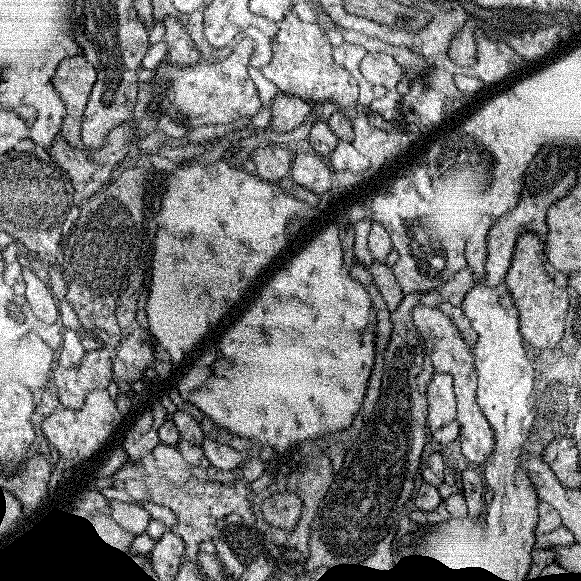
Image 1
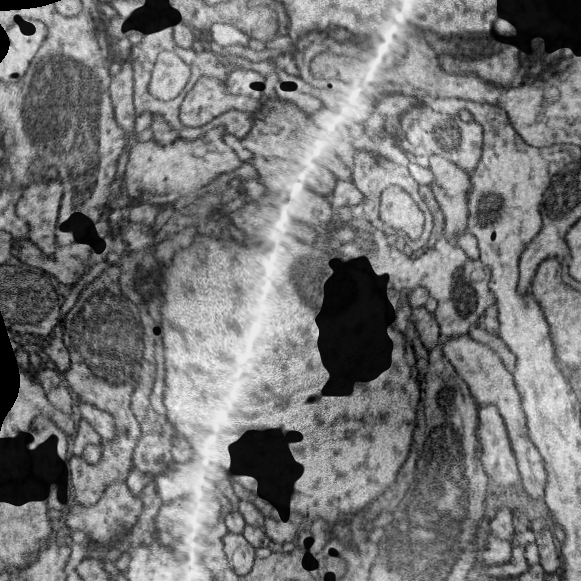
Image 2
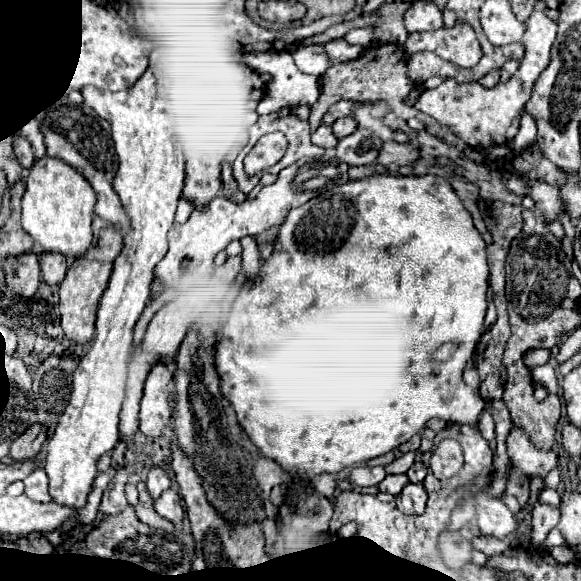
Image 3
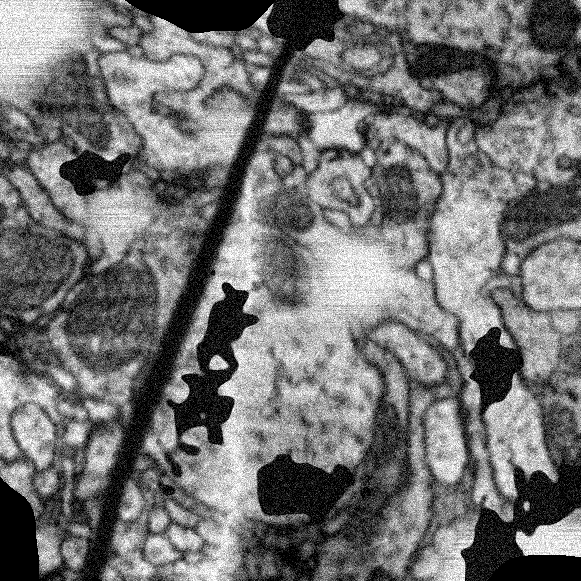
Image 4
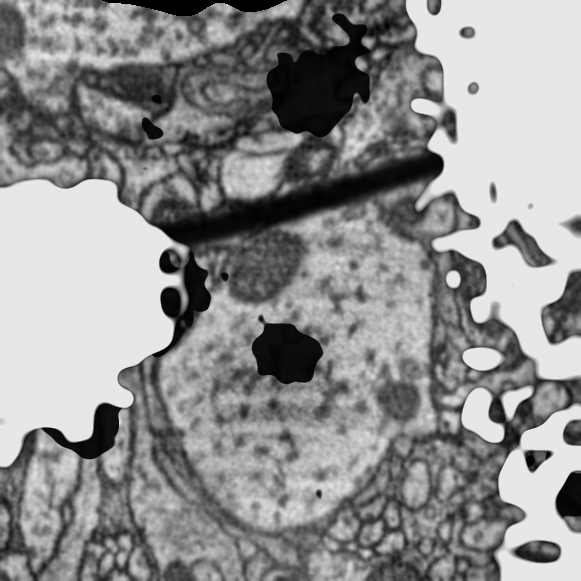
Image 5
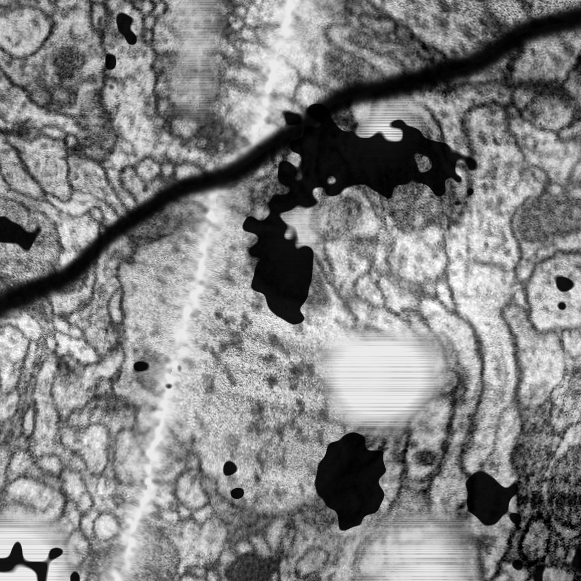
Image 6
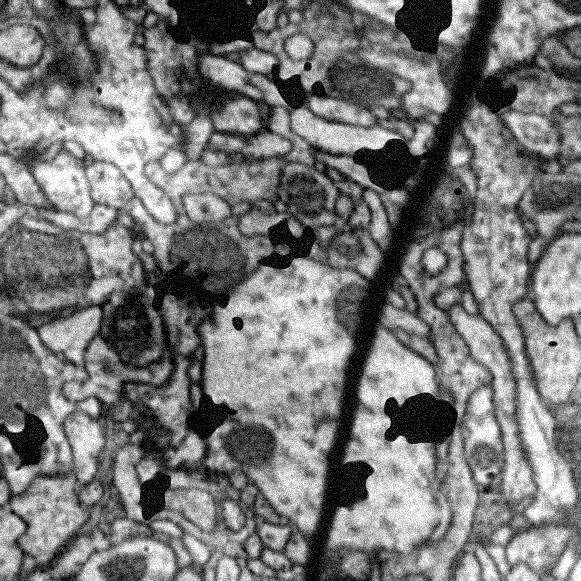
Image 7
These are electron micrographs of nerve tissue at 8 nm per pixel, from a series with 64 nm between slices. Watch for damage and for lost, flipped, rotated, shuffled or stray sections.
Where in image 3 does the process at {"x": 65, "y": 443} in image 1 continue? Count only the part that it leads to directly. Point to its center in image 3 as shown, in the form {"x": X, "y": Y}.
{"x": 521, "y": 453}

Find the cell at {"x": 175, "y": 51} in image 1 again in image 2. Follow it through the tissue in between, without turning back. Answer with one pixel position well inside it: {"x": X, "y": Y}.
{"x": 164, "y": 134}

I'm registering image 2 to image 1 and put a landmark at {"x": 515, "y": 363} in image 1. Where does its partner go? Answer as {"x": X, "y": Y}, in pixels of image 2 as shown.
{"x": 551, "y": 381}

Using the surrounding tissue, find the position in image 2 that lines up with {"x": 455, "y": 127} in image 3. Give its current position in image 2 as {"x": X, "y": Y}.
{"x": 191, "y": 180}

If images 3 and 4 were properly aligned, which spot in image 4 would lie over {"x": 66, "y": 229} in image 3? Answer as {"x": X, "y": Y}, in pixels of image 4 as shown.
{"x": 553, "y": 291}

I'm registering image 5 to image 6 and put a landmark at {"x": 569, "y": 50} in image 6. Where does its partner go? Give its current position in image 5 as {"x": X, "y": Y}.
{"x": 31, "y": 81}

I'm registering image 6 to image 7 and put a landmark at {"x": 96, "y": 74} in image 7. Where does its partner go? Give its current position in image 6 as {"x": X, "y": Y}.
{"x": 92, "y": 66}

